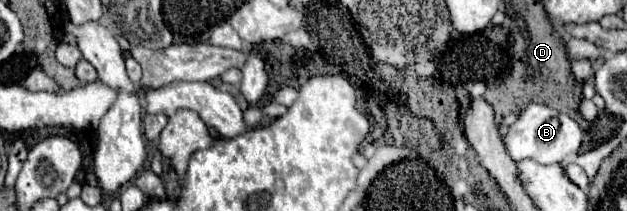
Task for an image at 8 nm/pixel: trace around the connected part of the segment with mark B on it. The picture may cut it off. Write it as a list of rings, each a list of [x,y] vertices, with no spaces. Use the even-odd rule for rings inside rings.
[[[533,103],[509,127],[509,133],[505,137],[505,147],[513,161],[535,157],[535,161],[543,161],[543,165],[549,165],[549,163],[565,161],[569,153],[577,153],[581,145],[581,137],[583,137],[583,129],[569,115],[563,115],[543,103],[541,105]]]

